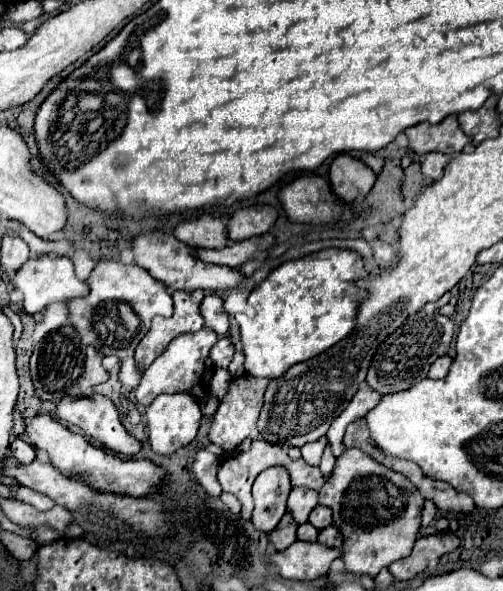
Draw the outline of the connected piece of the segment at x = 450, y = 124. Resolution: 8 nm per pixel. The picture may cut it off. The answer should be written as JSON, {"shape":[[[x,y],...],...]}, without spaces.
{"shape":[[[447,116],[443,122],[431,126],[427,122],[421,122],[417,126],[411,126],[405,130],[409,138],[409,146],[417,156],[429,154],[429,152],[443,152],[443,154],[459,154],[465,144],[471,140],[463,134],[463,130],[457,124],[457,116]]]}

